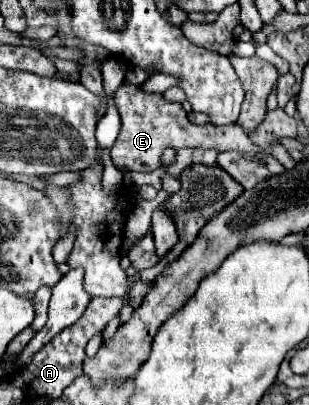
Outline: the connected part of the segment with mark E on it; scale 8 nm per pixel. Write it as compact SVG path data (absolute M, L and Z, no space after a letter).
M123 84L115 92L115 106L121 116L121 132L113 144L111 158L119 170L141 170L141 172L157 170L157 162L161 160L163 150L167 150L167 148L179 150L185 146L215 148L219 152L239 150L245 154L255 154L261 160L265 160L265 152L251 144L251 140L247 138L247 132L239 124L227 124L227 126L191 124L187 120L185 110L181 108L181 104L165 102L161 98L161 94L147 94L139 86Z

